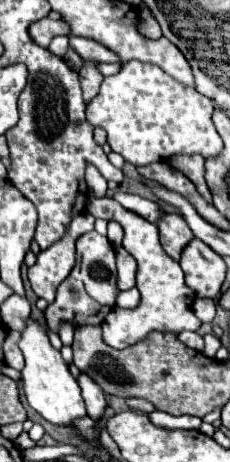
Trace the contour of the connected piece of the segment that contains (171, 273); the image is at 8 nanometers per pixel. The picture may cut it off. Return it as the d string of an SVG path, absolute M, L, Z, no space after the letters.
M88 198L88 212L96 218L104 218L104 220L116 220L122 224L124 228L124 242L122 246L136 258L138 262L138 272L136 272L136 288L142 294L140 306L134 310L124 310L124 308L114 308L114 312L110 312L102 324L102 332L104 332L104 340L108 346L112 348L128 348L134 346L138 342L142 342L144 338L148 338L148 332L172 332L172 334L180 334L184 330L192 330L196 332L200 328L200 320L194 316L192 312L192 302L194 302L194 294L192 290L186 286L184 282L184 272L180 268L180 264L176 260L172 260L162 244L160 244L160 234L156 224L144 220L142 216L136 216L136 212L128 212L124 210L124 206L116 204L116 200L112 198Z

